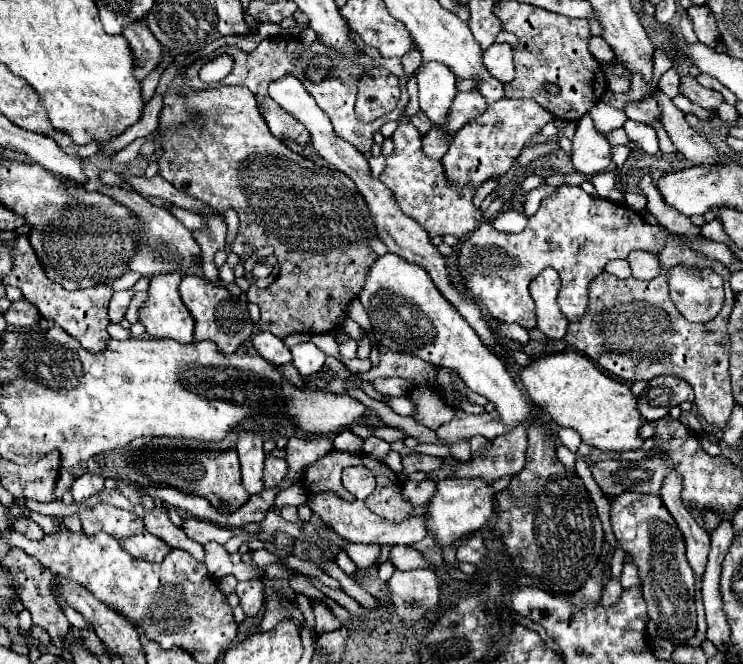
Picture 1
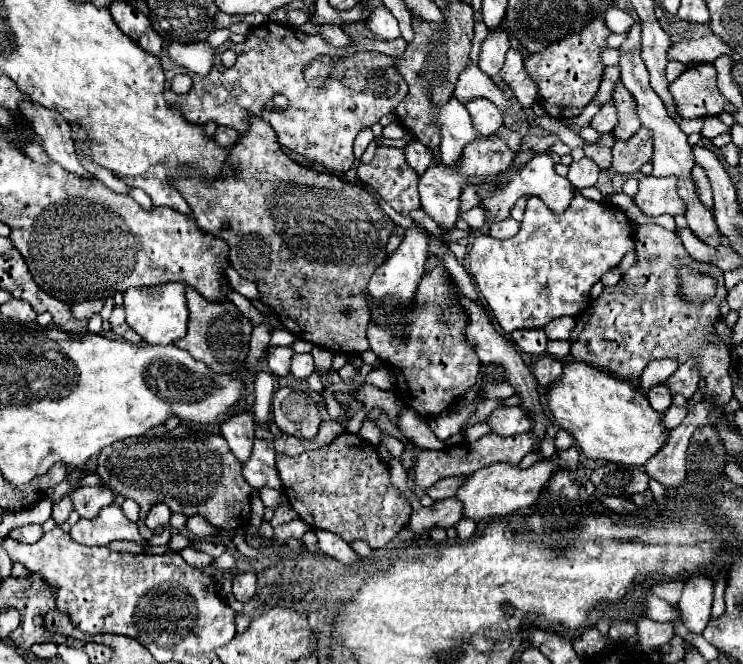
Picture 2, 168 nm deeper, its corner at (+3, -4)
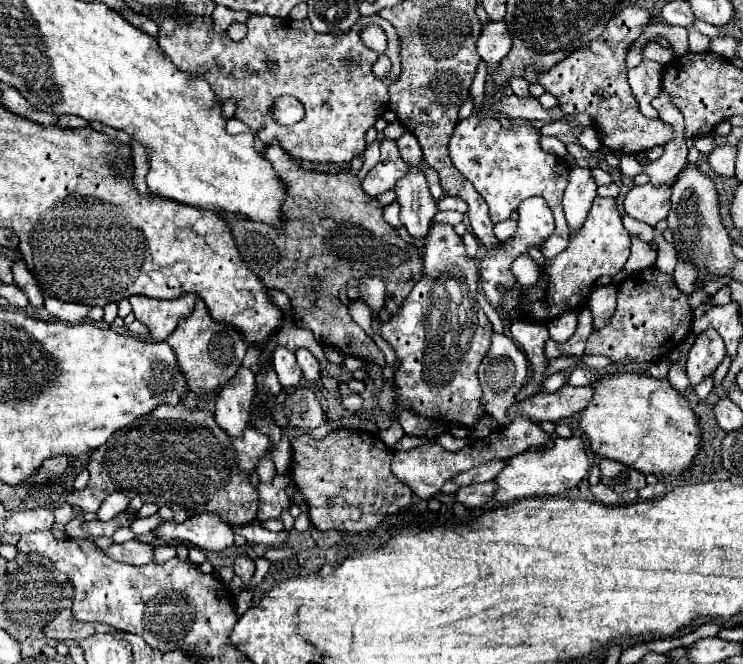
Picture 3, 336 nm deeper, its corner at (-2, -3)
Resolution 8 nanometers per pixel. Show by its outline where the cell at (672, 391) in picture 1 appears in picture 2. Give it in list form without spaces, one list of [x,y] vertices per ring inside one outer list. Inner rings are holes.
[[[691,358],[683,362],[675,374],[667,378],[667,384],[671,388],[671,394],[683,394],[685,398],[691,398],[699,388],[699,380],[701,380],[699,364],[695,358]]]

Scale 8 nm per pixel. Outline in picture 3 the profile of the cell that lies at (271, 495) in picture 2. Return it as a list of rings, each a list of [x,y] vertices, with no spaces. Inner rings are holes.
[[[266,455],[266,457],[262,459],[262,463],[258,463],[256,473],[258,473],[258,477],[260,477],[262,483],[272,483],[272,479],[274,479],[274,475],[276,475],[276,467],[274,467],[270,455]]]

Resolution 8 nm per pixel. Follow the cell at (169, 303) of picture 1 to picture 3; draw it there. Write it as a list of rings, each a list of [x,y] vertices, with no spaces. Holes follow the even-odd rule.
[[[132,295],[132,313],[150,331],[150,339],[166,341],[182,319],[194,311],[196,295],[182,295],[178,299],[150,299],[142,295]]]

